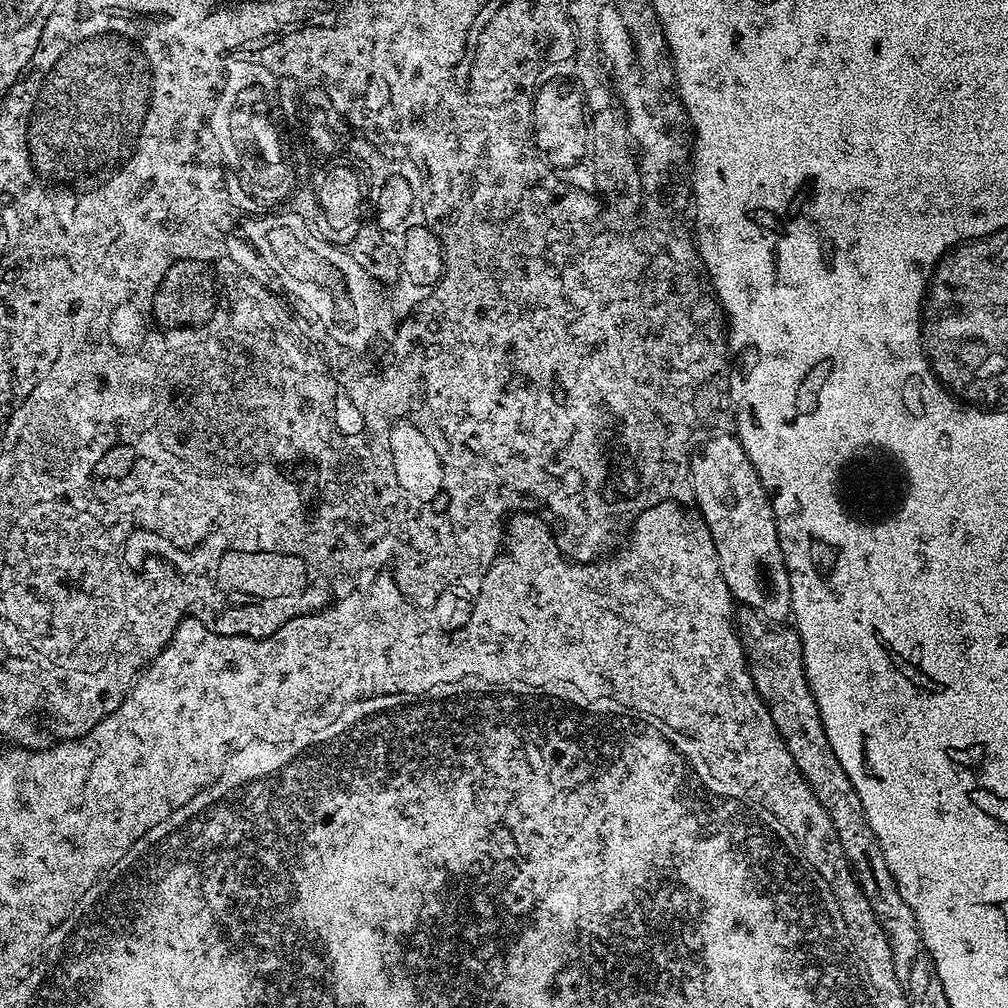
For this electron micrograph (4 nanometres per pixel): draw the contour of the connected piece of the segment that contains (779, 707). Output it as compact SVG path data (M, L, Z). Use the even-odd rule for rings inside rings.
M744 610L741 616L739 613L738 631L740 641L744 644L744 655L748 658L752 681L772 711L774 726L786 742L798 770L806 778L810 790L814 790L818 802L822 802L826 814L830 814L830 822L834 822L834 830L842 842L848 865L856 875L856 884L862 894L866 894L866 902L870 902L870 910L874 910L890 942L890 954L894 958L898 982L907 985L924 952L914 910L906 906L906 898L902 898L894 874L890 874L890 866L886 866L882 846L878 846L878 838L874 830L870 830L858 790L854 790L850 778L846 778L846 770L842 770L842 762L838 762L834 750L830 750L830 738L826 738L816 699L804 673L800 636L791 627L781 632L775 632L771 627L775 628L767 619L751 610Z

